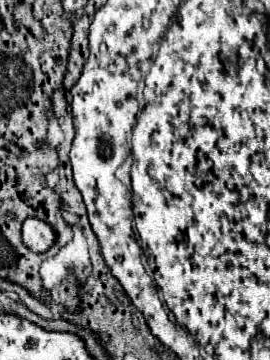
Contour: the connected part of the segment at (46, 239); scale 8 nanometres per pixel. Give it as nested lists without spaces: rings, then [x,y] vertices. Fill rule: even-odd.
[[[26,218],[22,224],[22,242],[32,252],[42,254],[56,242],[56,230],[40,218]]]

